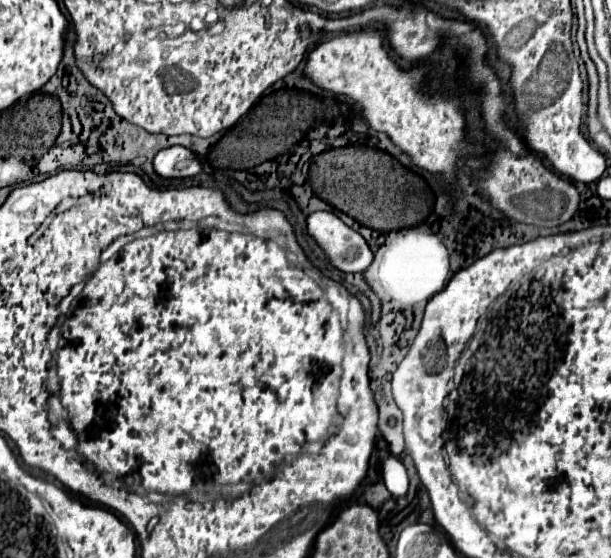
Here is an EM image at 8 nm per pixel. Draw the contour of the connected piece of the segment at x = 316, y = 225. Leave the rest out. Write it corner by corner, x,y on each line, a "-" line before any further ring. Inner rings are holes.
316,211
306,219
308,235
318,243
324,251
328,261
344,271
344,273
358,273
364,271
374,255
368,249
364,237
344,225
334,213

